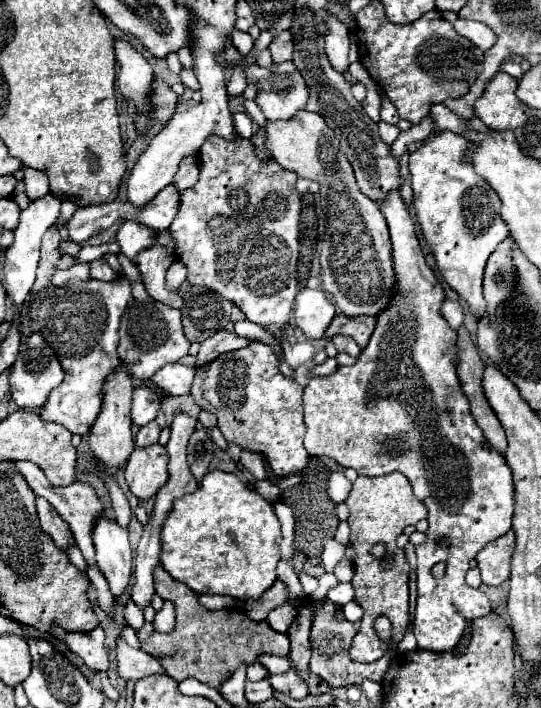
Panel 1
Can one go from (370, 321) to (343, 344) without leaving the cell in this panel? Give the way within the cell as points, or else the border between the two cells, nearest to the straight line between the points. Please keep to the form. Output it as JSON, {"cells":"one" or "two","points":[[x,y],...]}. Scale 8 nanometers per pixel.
{"cells":"two","points":[[331,341],[331,339],[337,335],[349,336],[358,343],[358,346],[360,346],[362,350]]}

